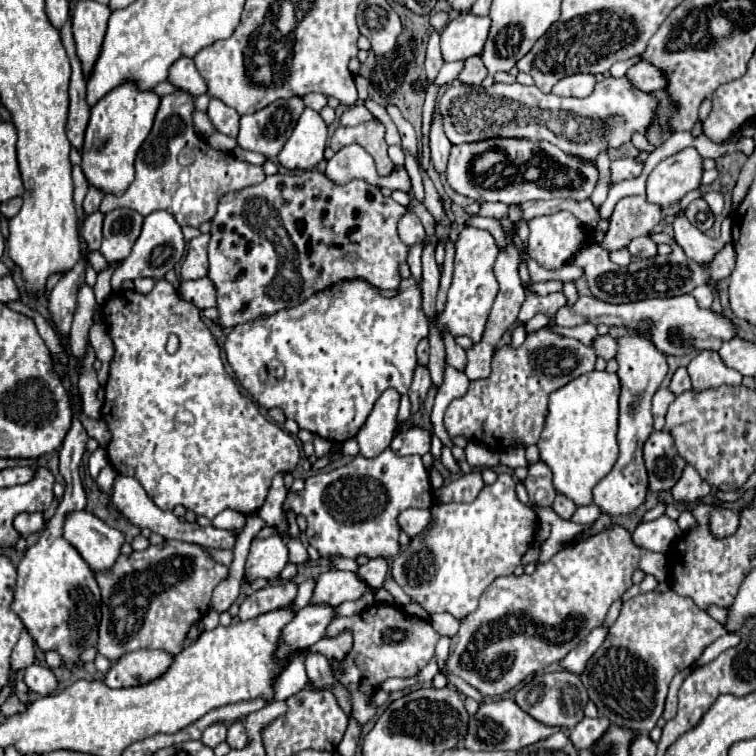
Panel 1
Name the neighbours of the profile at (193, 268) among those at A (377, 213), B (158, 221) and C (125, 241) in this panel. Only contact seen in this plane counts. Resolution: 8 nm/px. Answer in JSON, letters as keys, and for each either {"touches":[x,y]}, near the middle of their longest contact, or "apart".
{"A":{"touches":[207,253]},"B":{"touches":[185,250]},"C":"apart"}

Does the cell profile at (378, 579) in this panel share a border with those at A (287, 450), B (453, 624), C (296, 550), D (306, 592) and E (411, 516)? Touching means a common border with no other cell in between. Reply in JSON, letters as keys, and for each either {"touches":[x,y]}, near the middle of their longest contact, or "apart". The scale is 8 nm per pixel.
{"A":"apart","B":"apart","C":"apart","D":"apart","E":"apart"}

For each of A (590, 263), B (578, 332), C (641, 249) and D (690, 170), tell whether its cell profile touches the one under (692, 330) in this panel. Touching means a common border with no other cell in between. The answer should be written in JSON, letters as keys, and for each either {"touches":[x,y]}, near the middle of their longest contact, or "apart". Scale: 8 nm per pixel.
{"A":{"touches":[638,300]},"B":{"touches":[576,325]},"C":"apart","D":"apart"}

